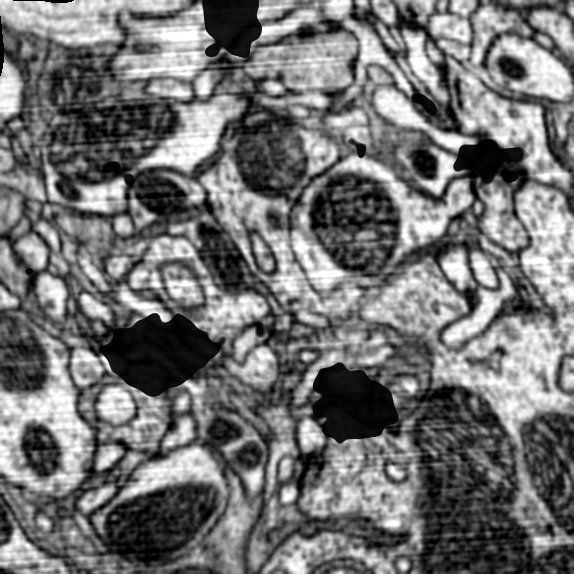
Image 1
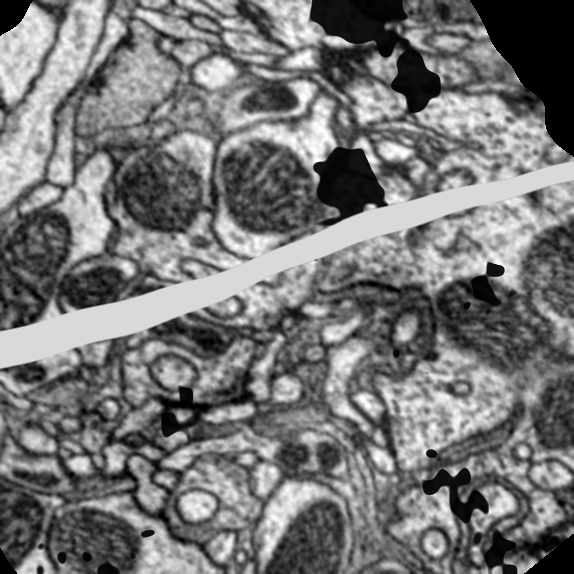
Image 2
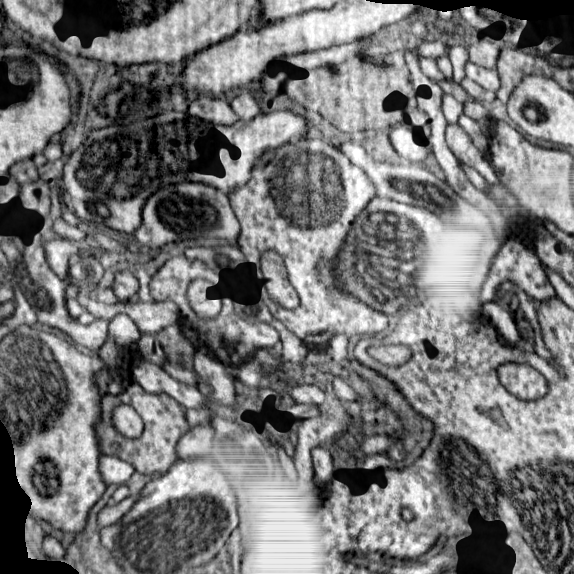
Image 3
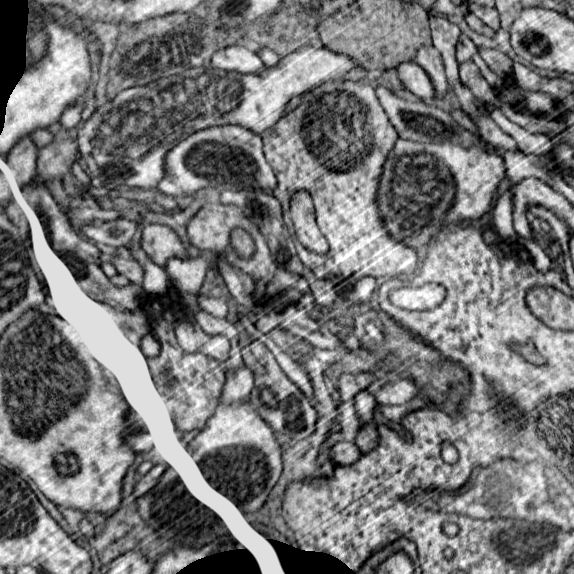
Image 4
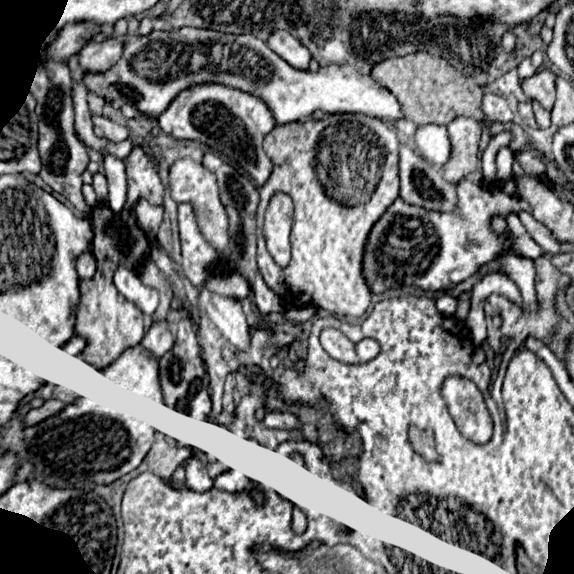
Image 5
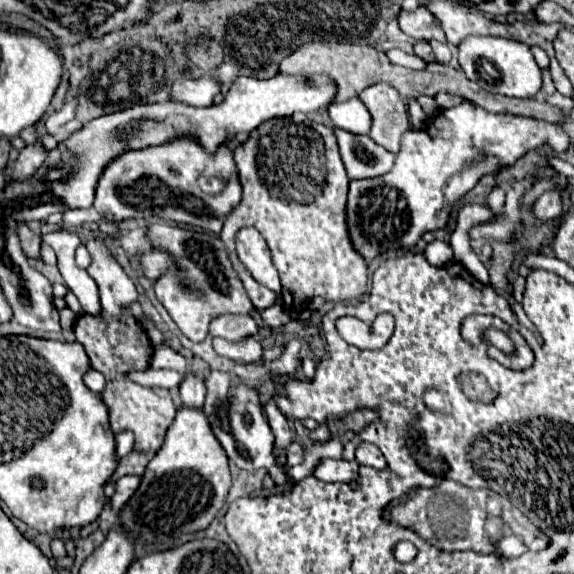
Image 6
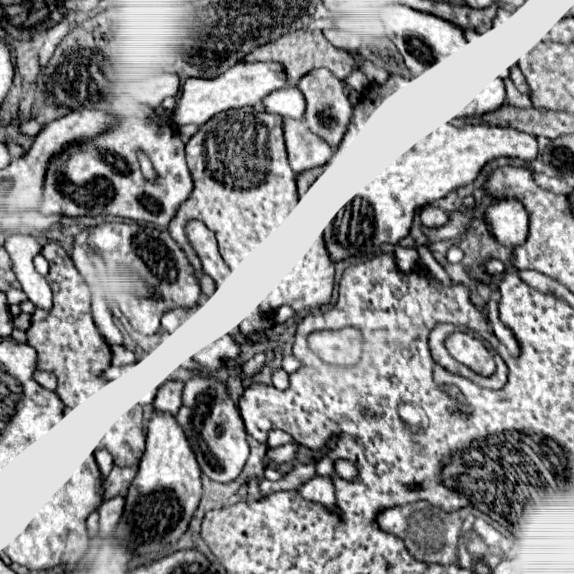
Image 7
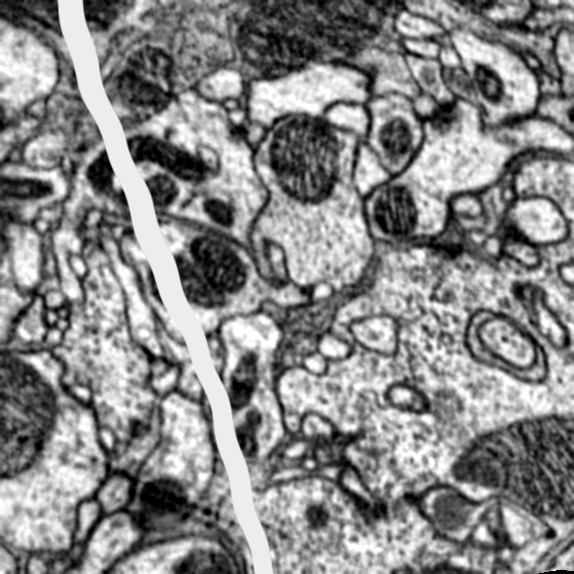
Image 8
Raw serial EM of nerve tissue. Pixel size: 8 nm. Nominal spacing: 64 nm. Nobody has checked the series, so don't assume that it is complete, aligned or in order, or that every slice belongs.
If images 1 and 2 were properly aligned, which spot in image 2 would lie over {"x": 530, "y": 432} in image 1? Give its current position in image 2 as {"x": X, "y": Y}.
{"x": 538, "y": 268}

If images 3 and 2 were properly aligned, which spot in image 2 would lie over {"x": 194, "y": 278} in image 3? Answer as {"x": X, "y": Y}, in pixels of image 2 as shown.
{"x": 150, "y": 362}

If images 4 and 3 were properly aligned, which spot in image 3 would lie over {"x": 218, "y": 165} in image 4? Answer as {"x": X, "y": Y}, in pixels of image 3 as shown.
{"x": 184, "y": 219}

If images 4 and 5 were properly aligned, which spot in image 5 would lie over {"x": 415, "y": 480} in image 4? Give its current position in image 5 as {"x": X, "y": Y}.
{"x": 254, "y": 536}

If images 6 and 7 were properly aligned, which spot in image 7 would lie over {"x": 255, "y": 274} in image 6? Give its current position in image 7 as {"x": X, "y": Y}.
{"x": 200, "y": 260}

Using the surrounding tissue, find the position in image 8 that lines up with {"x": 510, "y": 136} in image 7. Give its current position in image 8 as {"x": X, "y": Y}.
{"x": 546, "y": 128}

